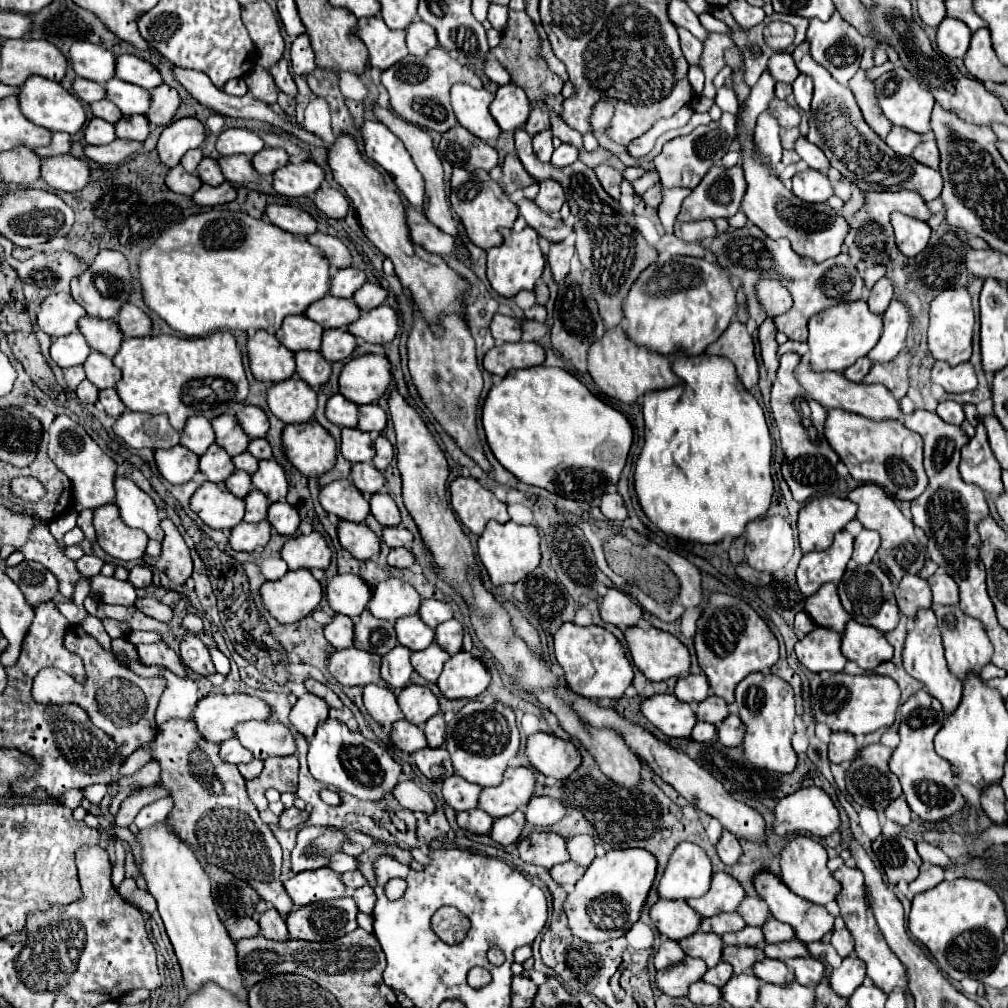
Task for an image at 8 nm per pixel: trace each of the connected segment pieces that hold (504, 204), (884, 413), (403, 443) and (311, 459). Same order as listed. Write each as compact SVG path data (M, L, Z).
M454 169L450 185L452 185L450 205L462 219L470 241L482 249L502 245L500 229L512 229L518 217L518 207L508 199L502 187L496 181L492 181L490 175L484 171L464 171L464 169Z
M806 359L800 361L800 365L794 371L794 377L798 379L798 383L806 389L806 393L816 399L824 409L844 409L850 413L858 413L864 415L868 419L874 421L882 421L882 419L900 419L900 407L898 401L894 397L890 397L890 391L882 385L866 385L866 383L854 383L848 381L844 377L844 373L834 373L834 371L826 371L826 373L814 373L808 365Z
M392 391L388 395L388 407L390 407L390 417L394 423L396 431L396 451L398 451L398 469L402 473L402 495L404 495L404 505L412 519L416 521L422 539L434 553L434 561L438 567L442 565L444 569L444 579L450 581L450 585L456 585L462 589L464 597L470 599L470 587L466 583L466 569L472 567L478 573L476 559L472 555L472 547L468 537L462 533L462 527L450 509L446 501L446 479L448 479L448 463L444 453L440 451L436 439L428 431L426 423L422 417L408 405L408 401L398 393Z
M314 419L286 425L282 431L282 451L304 477L320 477L336 461L332 435Z

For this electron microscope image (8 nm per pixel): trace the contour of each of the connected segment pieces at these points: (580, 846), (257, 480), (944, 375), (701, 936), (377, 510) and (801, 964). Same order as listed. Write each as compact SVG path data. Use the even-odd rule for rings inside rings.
M576 835L576 837L570 837L566 841L566 847L568 847L568 853L570 853L570 859L580 865L580 867L588 867L594 859L594 841L590 835Z
M260 461L258 471L252 475L252 485L262 491L270 503L284 501L288 493L288 481L284 469L274 461Z
M936 361L936 365L932 367L932 381L942 385L948 393L966 393L978 387L976 371L970 361L956 367L950 367L944 361Z
M696 931L694 935L680 939L678 945L682 947L682 951L690 957L700 957L708 967L714 967L720 963L720 955L722 955L722 941L718 935L714 933L702 933Z
M374 493L370 497L370 509L382 527L400 525L400 511L388 493Z
M814 957L784 959L784 963L792 969L794 979L796 979L800 985L806 985L806 987L818 985L818 981L820 981L822 975L824 975L824 965L822 965L822 961L818 961L818 959L814 959Z

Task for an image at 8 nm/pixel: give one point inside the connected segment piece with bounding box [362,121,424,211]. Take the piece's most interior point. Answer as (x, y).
(381, 145)

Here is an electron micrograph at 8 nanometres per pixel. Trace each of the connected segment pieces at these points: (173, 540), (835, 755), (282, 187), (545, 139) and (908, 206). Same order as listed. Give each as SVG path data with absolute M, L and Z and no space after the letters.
M170 519L162 521L162 529L164 529L166 537L162 541L160 557L152 559L152 557L144 555L144 561L148 561L152 567L164 571L174 585L184 585L186 579L192 575L190 549Z
M832 733L828 745L828 757L832 763L852 761L856 757L856 741L850 733Z
M304 161L304 163L288 163L284 167L280 167L276 173L274 173L274 191L280 193L280 195L286 195L286 197L304 197L304 195L310 195L314 193L320 183L324 181L324 171L314 163L314 161Z
M542 131L542 133L534 135L534 153L536 153L536 157L542 163L550 161L552 151L554 151L554 147L552 147L552 135L550 135L550 131Z
M880 191L880 193L866 193L864 205L854 213L854 223L850 225L850 231L846 235L844 247L848 247L848 255L854 261L868 261L876 265L884 265L890 257L890 251L896 247L892 239L892 227L890 227L890 215L894 211L900 211L910 217L918 217L922 221L930 219L930 211L924 203L924 199L916 191Z

